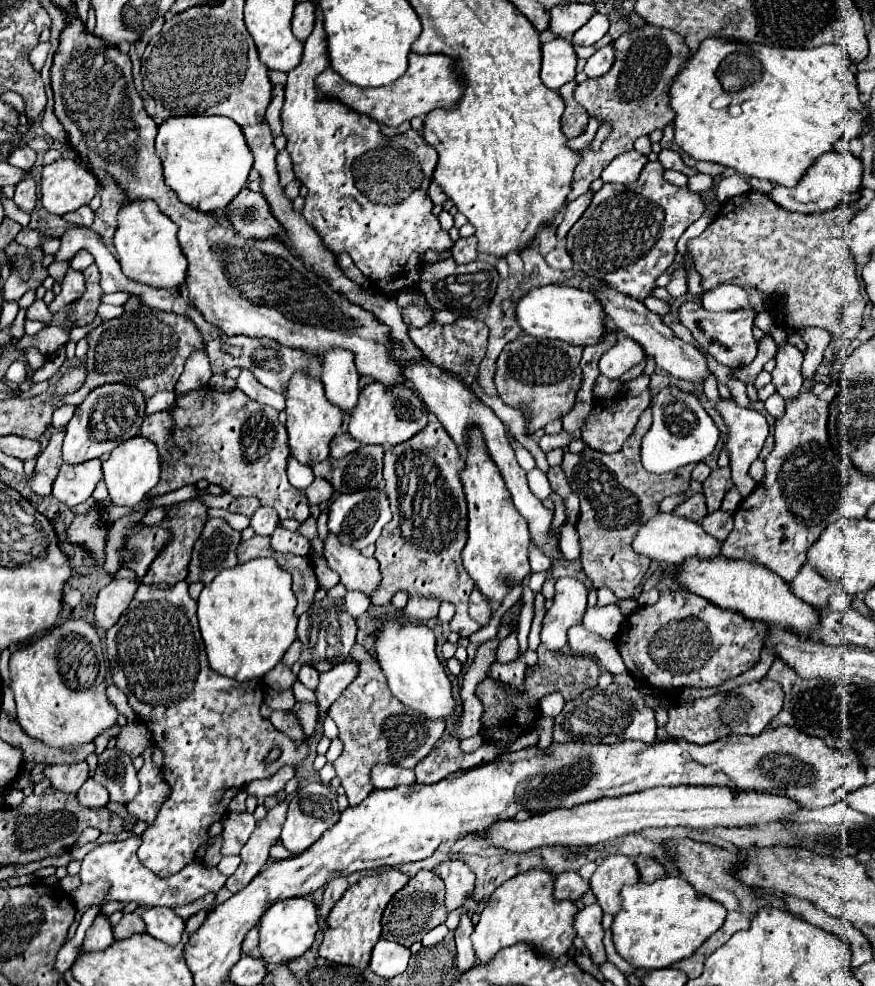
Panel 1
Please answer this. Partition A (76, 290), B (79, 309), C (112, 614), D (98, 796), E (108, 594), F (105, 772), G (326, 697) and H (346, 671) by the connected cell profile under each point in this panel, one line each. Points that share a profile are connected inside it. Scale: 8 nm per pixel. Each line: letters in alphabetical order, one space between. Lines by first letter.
A
B
C E
D
F
G H

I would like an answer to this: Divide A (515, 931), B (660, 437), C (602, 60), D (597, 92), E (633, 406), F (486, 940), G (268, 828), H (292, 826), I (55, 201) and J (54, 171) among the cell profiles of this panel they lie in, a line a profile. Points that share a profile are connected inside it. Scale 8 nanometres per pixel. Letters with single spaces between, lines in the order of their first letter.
A F
B
C
D
E
G
H
I J

